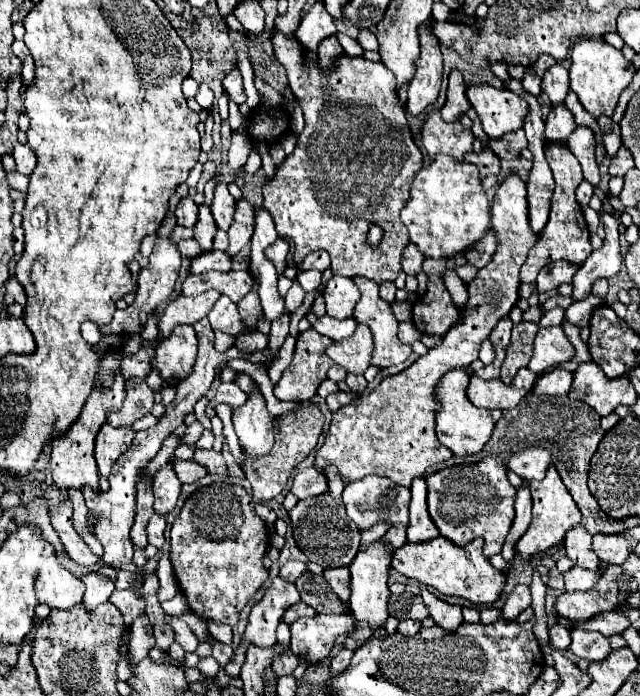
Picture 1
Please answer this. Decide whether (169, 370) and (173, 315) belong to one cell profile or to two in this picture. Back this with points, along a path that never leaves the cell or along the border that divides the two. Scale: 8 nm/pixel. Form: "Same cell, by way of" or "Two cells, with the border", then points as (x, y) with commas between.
Two cells, with the border (154, 349), (161, 341), (165, 341), (166, 338), (170, 337), (170, 334), (172, 334), (176, 326), (193, 325)

